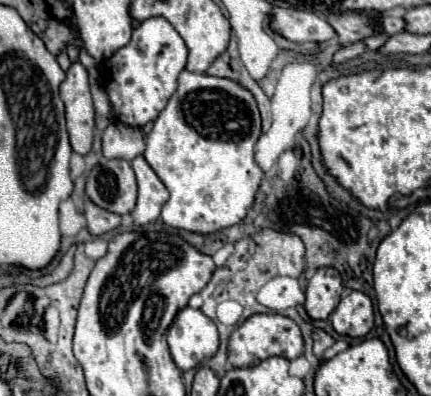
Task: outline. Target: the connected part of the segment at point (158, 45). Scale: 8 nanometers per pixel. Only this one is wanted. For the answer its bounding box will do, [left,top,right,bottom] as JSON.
[100,17,188,127]

